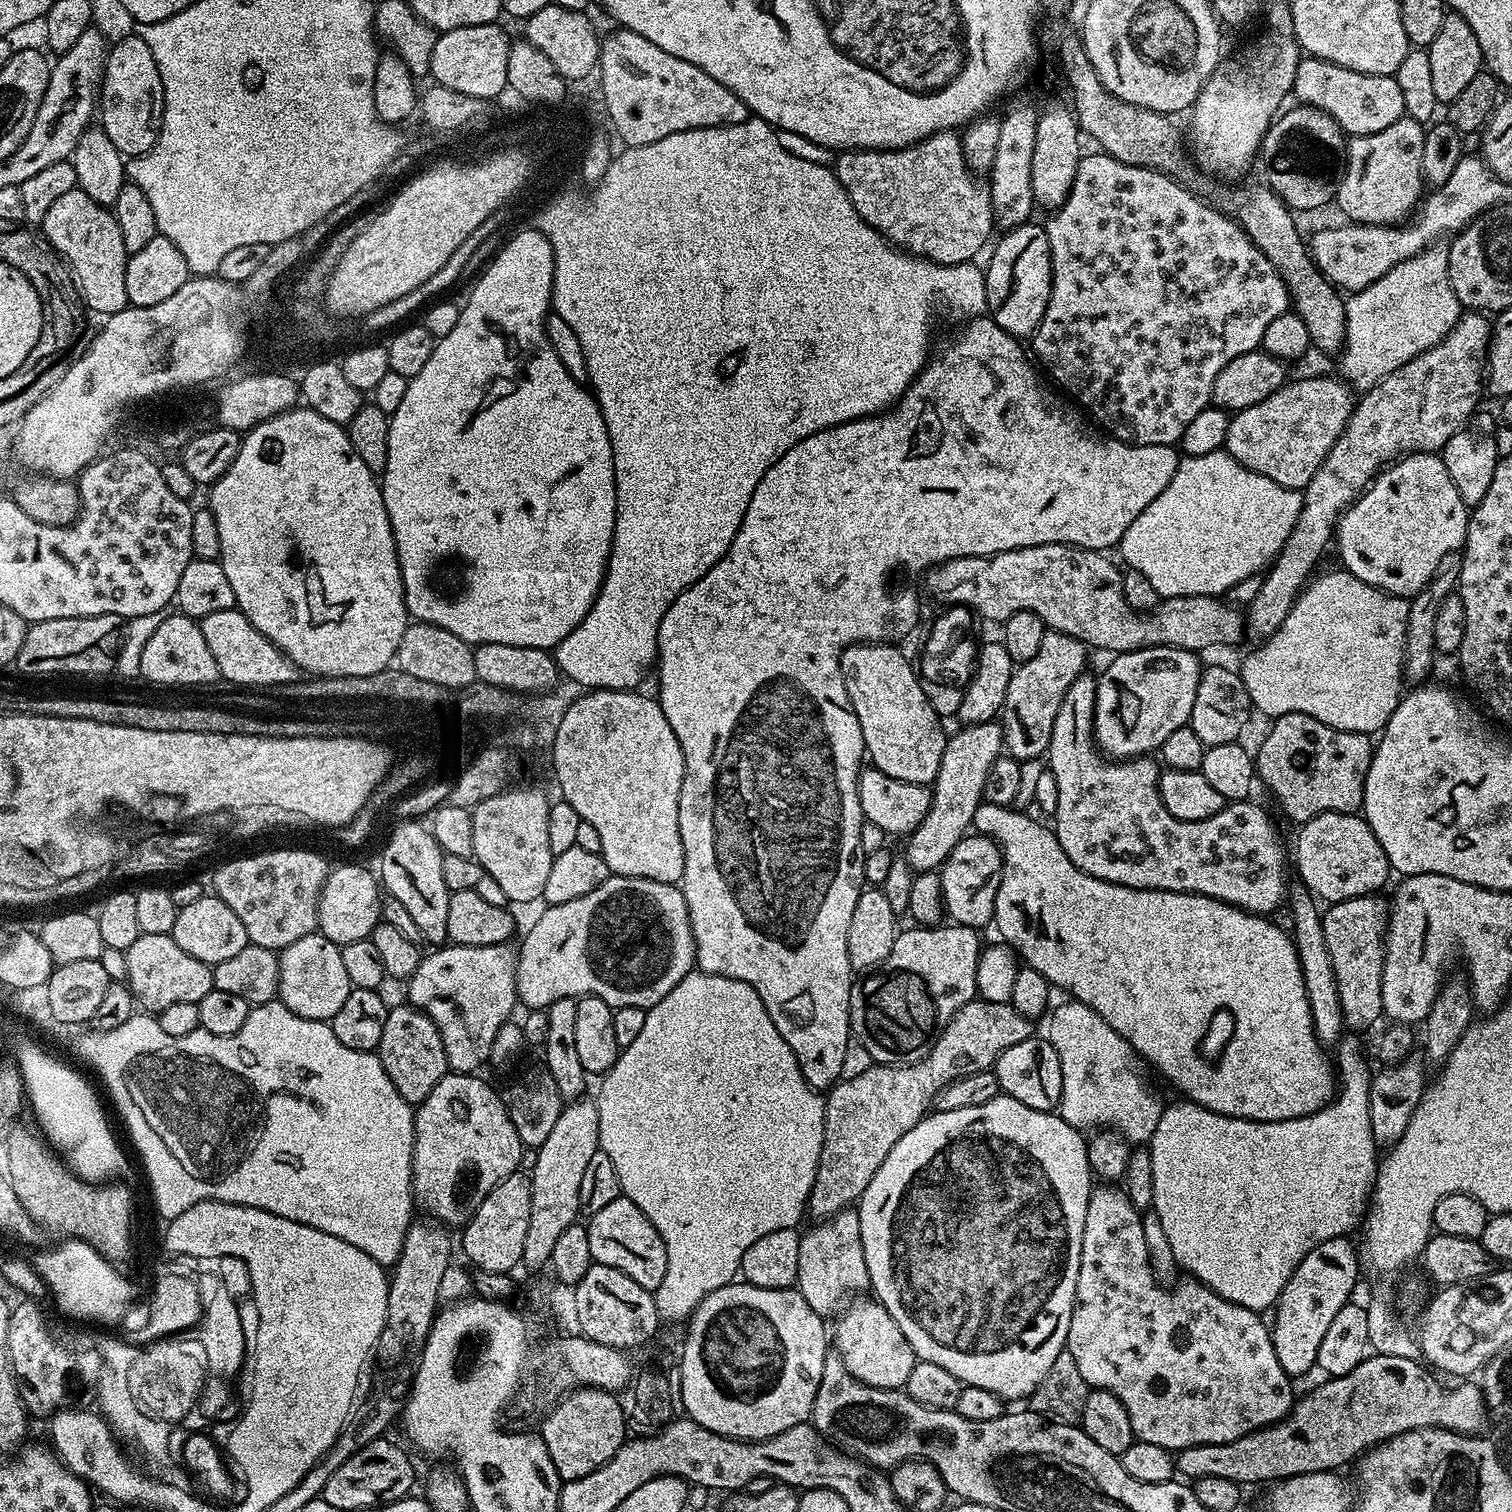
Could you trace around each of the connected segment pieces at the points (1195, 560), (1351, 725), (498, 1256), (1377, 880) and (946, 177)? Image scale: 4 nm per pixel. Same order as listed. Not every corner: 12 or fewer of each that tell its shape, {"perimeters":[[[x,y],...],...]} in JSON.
{"perimeters":[[[1185,455],[1118,552],[1162,598],[1263,573],[1303,495]],[[1318,576],[1238,671],[1257,713],[1379,733],[1410,614]],[[531,1179],[496,1183],[463,1225],[479,1271],[521,1267]],[[1363,815],[1299,825],[1299,883],[1324,902],[1376,894],[1386,850]],[[955,131],[834,171],[889,244],[966,264],[994,232]]]}

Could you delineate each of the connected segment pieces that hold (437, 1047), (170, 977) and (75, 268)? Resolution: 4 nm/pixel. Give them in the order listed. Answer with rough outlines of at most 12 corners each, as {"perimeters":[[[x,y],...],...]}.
{"perimeters":[[[389,1007],[378,1055],[419,1106],[450,1069],[418,1008]],[[169,934],[124,953],[133,1001],[152,1014],[199,1004],[212,968]],[[77,187],[42,235],[66,261],[85,309],[129,307],[111,207]]]}

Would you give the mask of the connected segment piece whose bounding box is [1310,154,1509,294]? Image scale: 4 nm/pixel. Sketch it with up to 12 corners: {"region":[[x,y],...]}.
{"region":[[1479,155],[1460,157],[1407,224],[1344,222],[1310,236],[1348,294],[1461,232],[1505,199]]}

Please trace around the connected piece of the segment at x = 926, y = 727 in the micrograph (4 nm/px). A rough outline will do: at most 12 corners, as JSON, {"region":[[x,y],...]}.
{"region":[[892,644],[840,655],[871,767],[931,785],[948,736]]}

